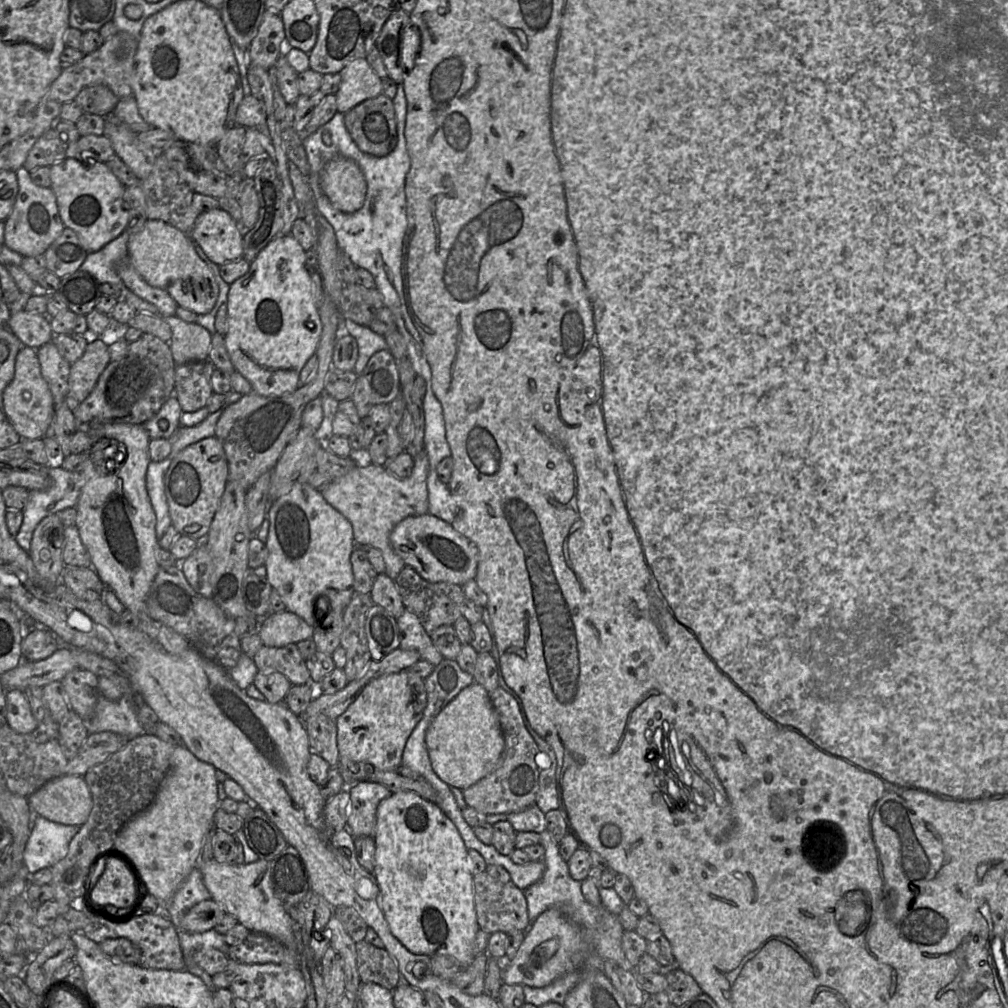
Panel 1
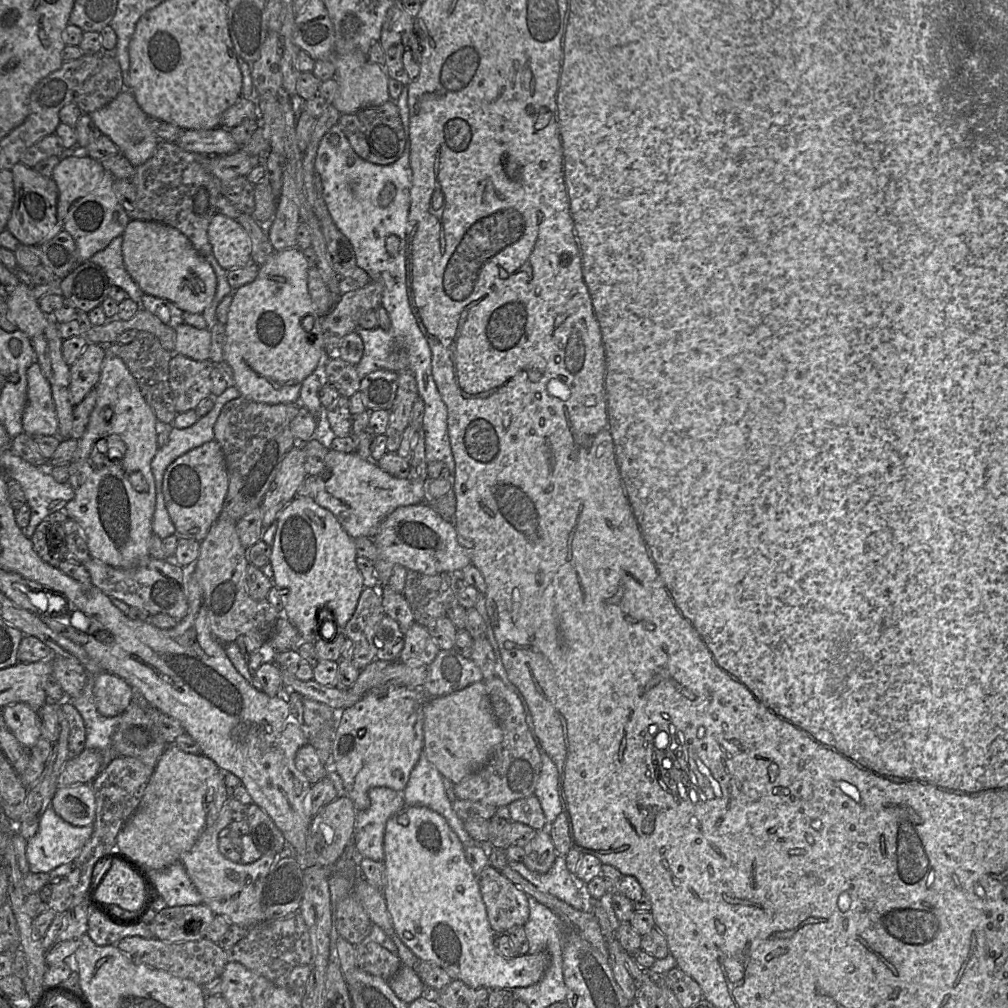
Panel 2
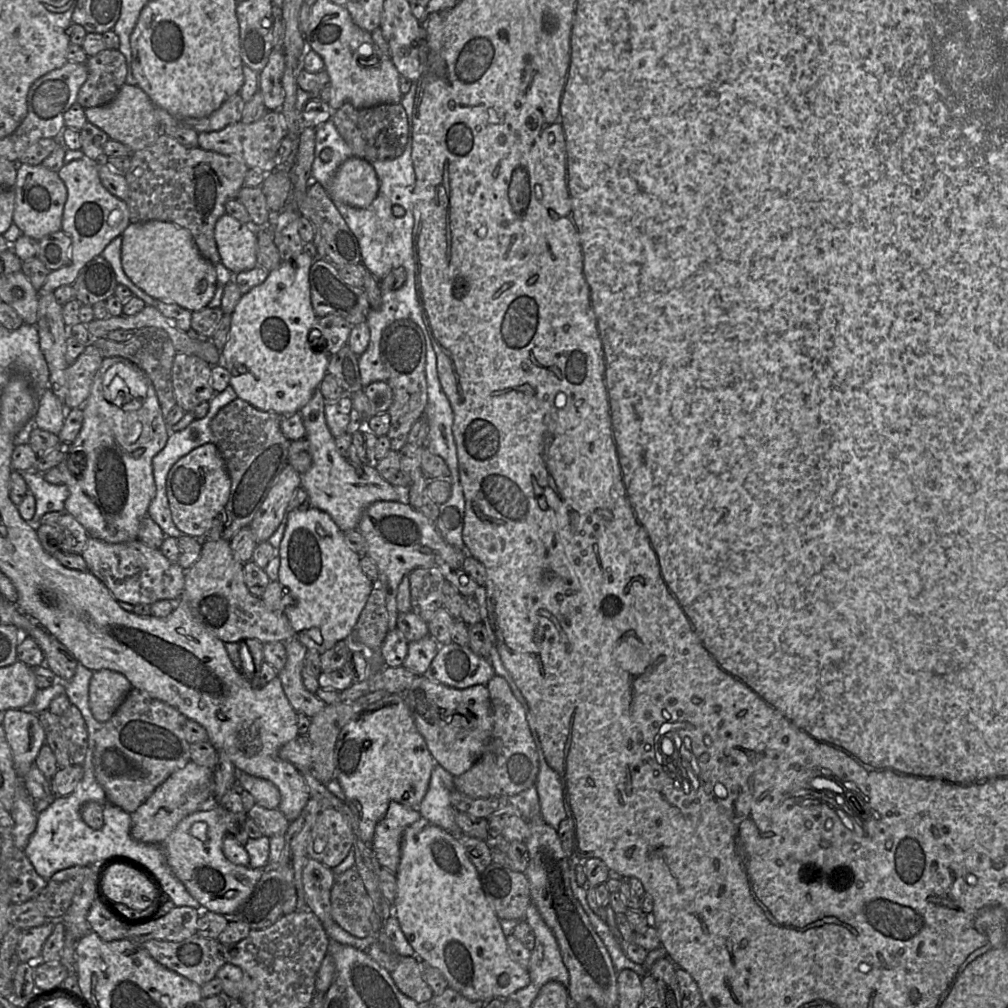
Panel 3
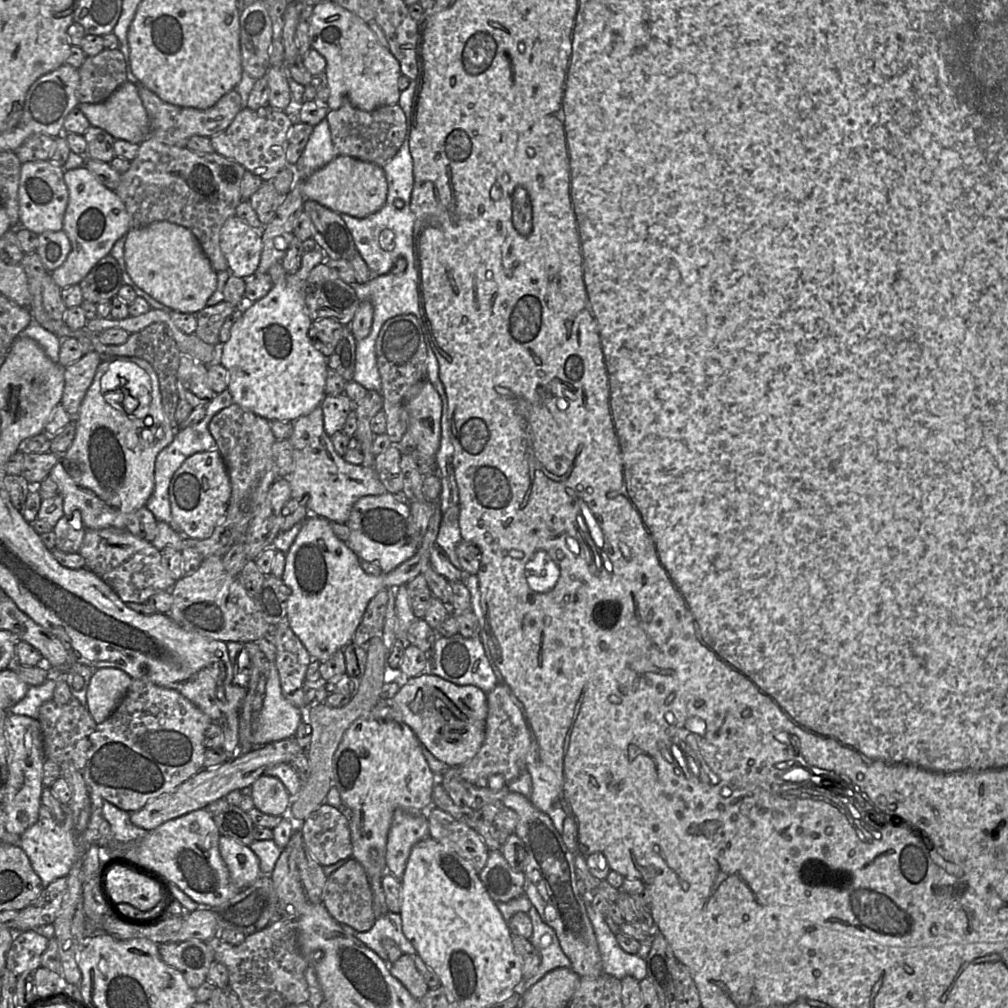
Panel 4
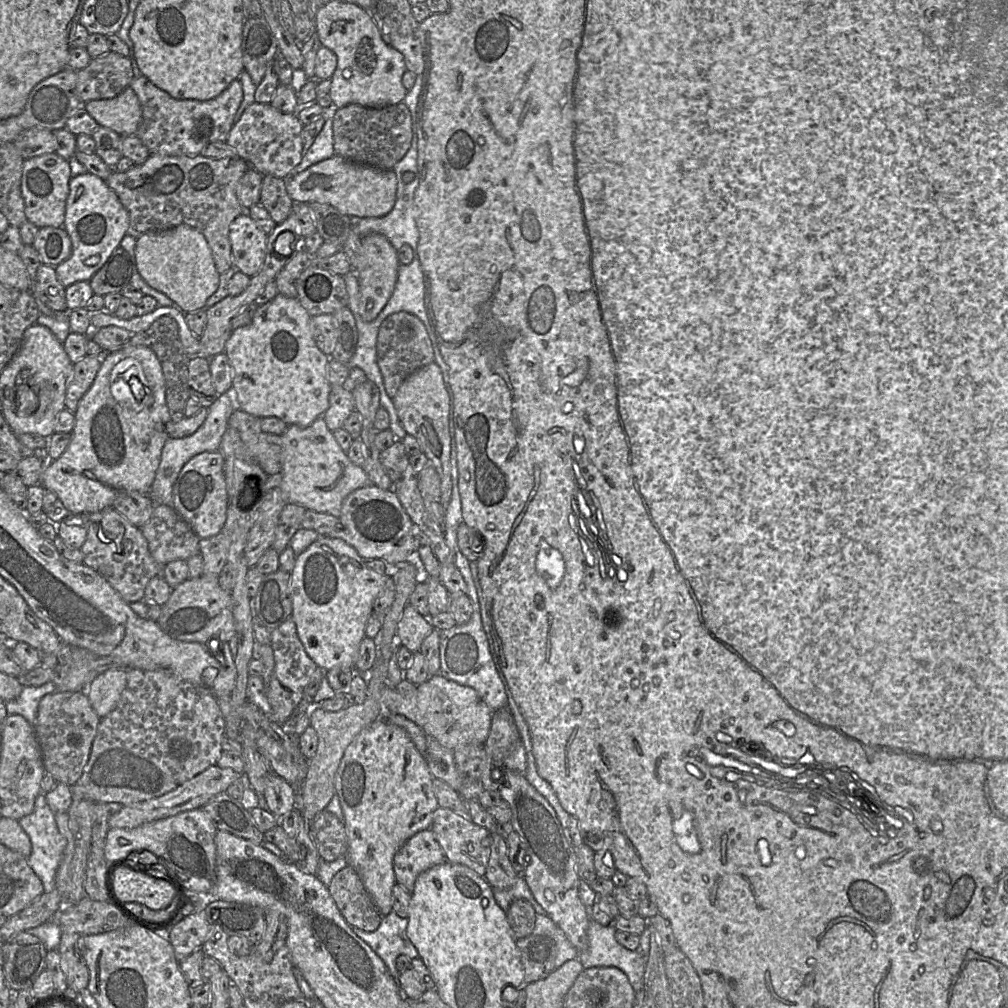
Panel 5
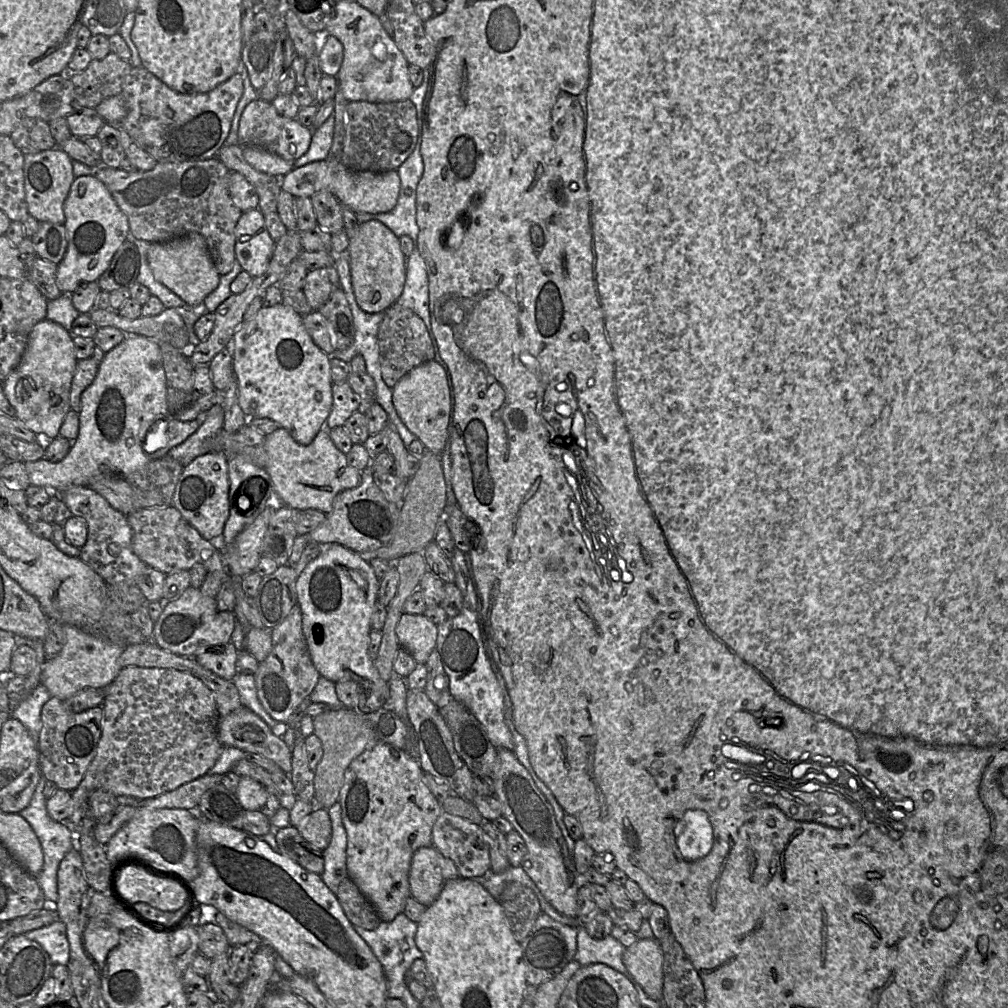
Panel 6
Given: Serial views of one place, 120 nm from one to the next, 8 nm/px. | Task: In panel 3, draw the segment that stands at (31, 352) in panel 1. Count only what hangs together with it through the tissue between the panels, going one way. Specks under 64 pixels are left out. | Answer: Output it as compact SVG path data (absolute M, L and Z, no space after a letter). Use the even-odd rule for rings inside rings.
M51 388L43 391L39 398L38 409L33 417L33 425L58 435L63 428L67 408L53 393Z

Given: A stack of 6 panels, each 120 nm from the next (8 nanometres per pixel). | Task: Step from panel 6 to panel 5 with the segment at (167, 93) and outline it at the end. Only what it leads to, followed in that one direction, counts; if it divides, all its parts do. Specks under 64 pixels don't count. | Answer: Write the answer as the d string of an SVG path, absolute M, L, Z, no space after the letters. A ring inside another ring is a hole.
M143 75L134 77L129 86L136 93L142 110L136 136L150 154L162 156L196 156L209 143L226 142L234 124L234 116L243 100L243 88L238 78L221 94L206 101L175 99Z

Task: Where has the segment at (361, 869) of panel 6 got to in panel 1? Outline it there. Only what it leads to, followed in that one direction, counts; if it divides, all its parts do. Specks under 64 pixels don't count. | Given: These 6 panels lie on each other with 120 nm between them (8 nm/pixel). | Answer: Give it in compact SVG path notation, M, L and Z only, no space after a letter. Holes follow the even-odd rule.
M402 670L371 680L335 720L340 759L369 763L383 771L402 765L402 753L426 706L424 680Z

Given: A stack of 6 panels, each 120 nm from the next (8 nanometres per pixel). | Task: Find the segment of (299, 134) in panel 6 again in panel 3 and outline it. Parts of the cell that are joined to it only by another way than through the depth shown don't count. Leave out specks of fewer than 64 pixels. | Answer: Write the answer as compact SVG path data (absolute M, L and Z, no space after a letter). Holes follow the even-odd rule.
M267 110L255 122L246 124L239 121L219 131L198 133L198 147L207 151L234 157L242 161L248 169L255 168L268 174L276 170L276 157L279 145L287 133L287 124L282 113L279 110Z

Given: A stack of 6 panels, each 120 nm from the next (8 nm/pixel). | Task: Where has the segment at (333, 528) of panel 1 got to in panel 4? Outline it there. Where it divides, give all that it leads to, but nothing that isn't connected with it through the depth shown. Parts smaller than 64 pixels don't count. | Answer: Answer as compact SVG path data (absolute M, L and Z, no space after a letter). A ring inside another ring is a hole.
M439 498L432 500L434 513L416 554L394 570L379 575L367 574L358 556L333 532L330 521L308 516L293 544L285 553L285 568L281 577L291 588L286 622L302 642L312 659L324 662L352 642L370 600L380 591L406 585L430 565L432 548L436 543L442 511Z

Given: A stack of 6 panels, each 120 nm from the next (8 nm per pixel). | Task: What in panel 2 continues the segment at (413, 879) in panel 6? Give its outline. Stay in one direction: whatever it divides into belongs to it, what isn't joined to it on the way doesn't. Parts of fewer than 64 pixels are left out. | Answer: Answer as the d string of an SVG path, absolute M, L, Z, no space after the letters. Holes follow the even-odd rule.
M387 787L369 790L370 806L358 812L355 818L354 845L361 857L384 861L384 831L387 820L406 804L402 791Z

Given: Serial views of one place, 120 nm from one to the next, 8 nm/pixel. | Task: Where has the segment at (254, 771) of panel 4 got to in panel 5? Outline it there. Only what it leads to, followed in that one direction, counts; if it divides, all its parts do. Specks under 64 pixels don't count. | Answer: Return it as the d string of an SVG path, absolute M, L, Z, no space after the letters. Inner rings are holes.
M211 766L167 794L142 802L140 804L123 807L120 811L112 814L109 817L109 829L133 829L147 823L173 817L182 812L201 809L214 796L218 795L219 793L225 793L227 788L236 780L238 780L240 776L240 774L236 773L232 769L221 769L217 766Z

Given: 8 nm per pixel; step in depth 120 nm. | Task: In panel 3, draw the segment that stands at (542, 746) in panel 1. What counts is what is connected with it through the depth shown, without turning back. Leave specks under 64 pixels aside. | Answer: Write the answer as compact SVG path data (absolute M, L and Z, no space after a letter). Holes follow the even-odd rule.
M536 730L531 731L538 753L539 771L534 783L538 793L542 820L558 829L567 815L563 804L563 785L559 775L546 762Z

